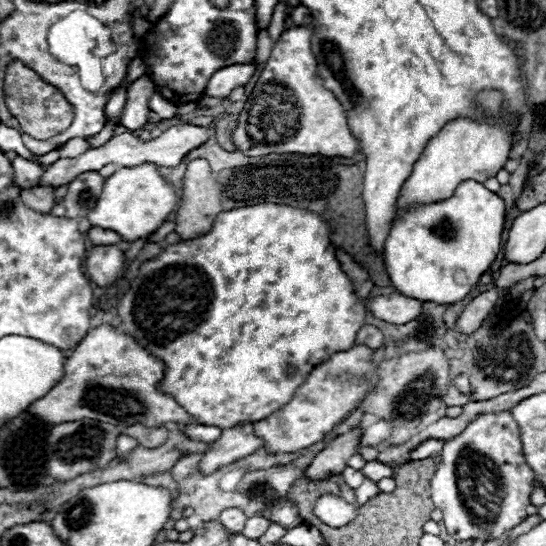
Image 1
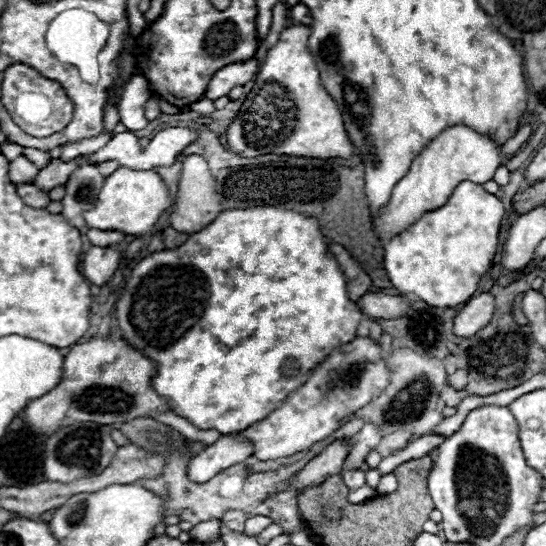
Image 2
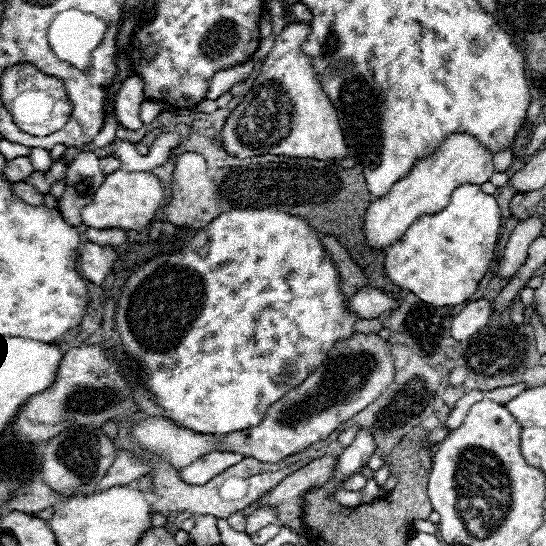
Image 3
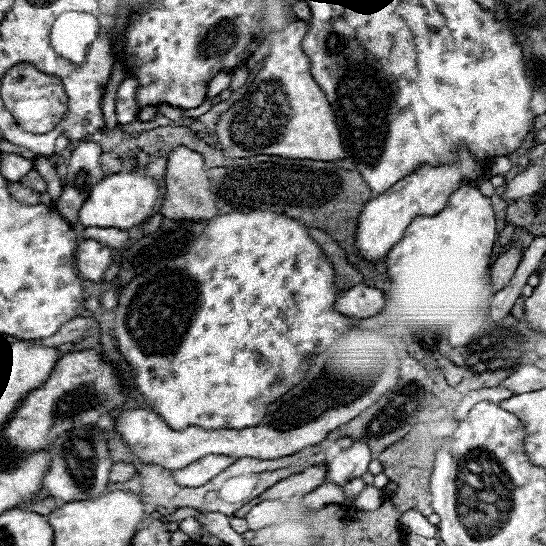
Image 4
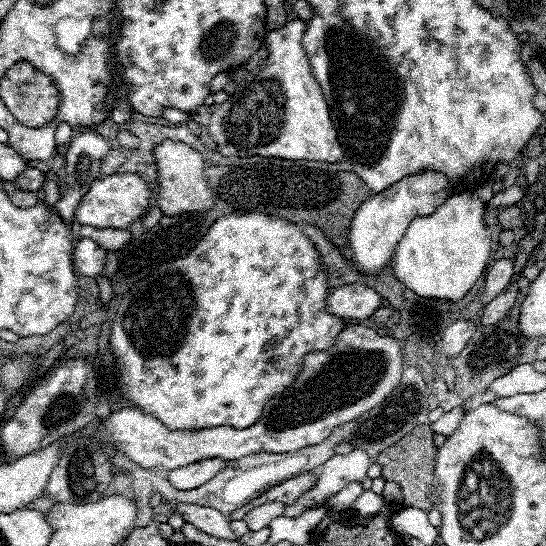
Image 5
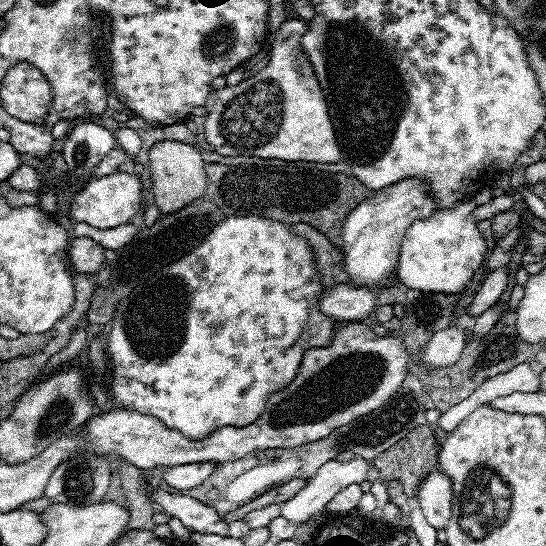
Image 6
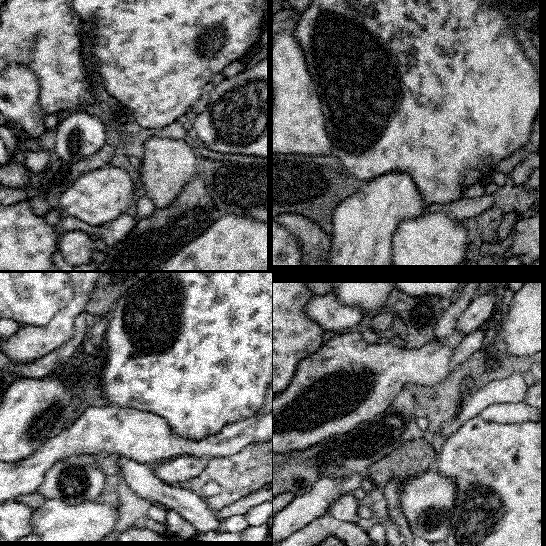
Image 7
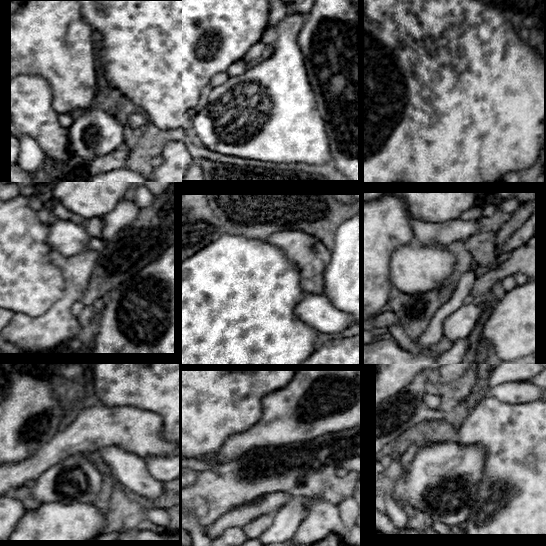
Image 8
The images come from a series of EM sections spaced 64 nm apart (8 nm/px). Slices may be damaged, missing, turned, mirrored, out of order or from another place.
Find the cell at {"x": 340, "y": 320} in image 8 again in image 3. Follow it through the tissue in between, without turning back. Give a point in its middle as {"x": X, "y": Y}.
{"x": 370, "y": 303}

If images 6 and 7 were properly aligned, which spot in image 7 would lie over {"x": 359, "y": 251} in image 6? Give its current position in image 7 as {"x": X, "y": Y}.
{"x": 351, "y": 242}

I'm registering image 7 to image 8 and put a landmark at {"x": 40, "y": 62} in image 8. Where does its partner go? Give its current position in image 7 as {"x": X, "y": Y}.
{"x": 23, "y": 58}

